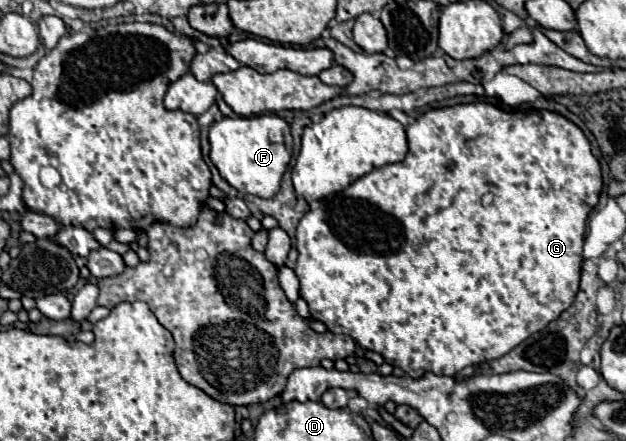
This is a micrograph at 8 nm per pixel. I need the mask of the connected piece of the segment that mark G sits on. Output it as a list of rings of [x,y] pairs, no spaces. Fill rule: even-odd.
[[[489,102],[429,110],[407,126],[407,142],[409,152],[403,162],[389,164],[361,176],[347,190],[323,198],[317,210],[311,210],[301,218],[295,240],[299,250],[295,274],[301,282],[301,298],[309,304],[311,316],[323,322],[327,330],[351,336],[361,348],[381,354],[387,364],[399,366],[411,378],[421,378],[425,372],[457,376],[467,366],[505,356],[571,306],[579,290],[587,218],[599,204],[599,192],[603,188],[601,166],[591,154],[589,140],[581,128],[565,116],[549,110],[507,112]]]

